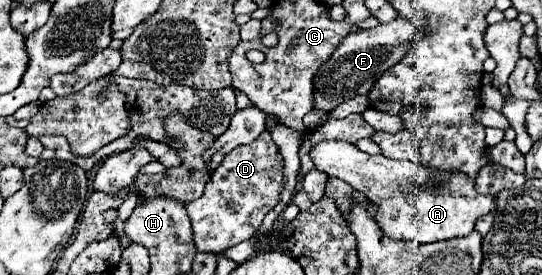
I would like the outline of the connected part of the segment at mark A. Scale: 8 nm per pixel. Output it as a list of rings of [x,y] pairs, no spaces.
[[[322,141],[312,149],[310,157],[318,171],[346,181],[352,189],[362,191],[378,205],[376,223],[382,233],[392,239],[432,243],[470,235],[476,219],[486,215],[494,203],[490,195],[480,195],[474,179],[464,177],[464,173],[452,173],[444,183],[430,183],[434,173],[430,167],[420,167],[412,161],[386,159],[384,155],[368,155],[346,141]]]

